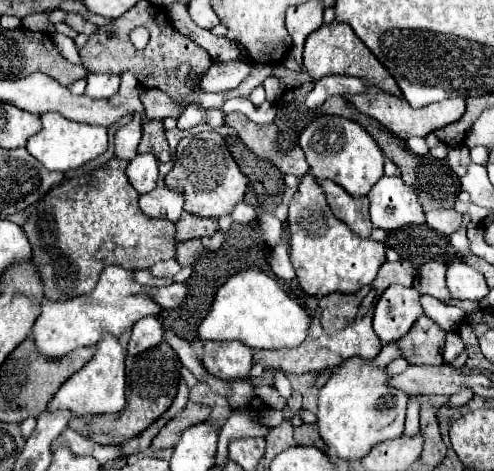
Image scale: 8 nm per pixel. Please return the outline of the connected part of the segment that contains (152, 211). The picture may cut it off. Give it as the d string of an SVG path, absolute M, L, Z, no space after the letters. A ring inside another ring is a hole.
M156 187L154 191L140 195L140 209L148 217L158 217L158 219L168 219L168 221L178 221L182 213L182 193L176 193L168 187Z

